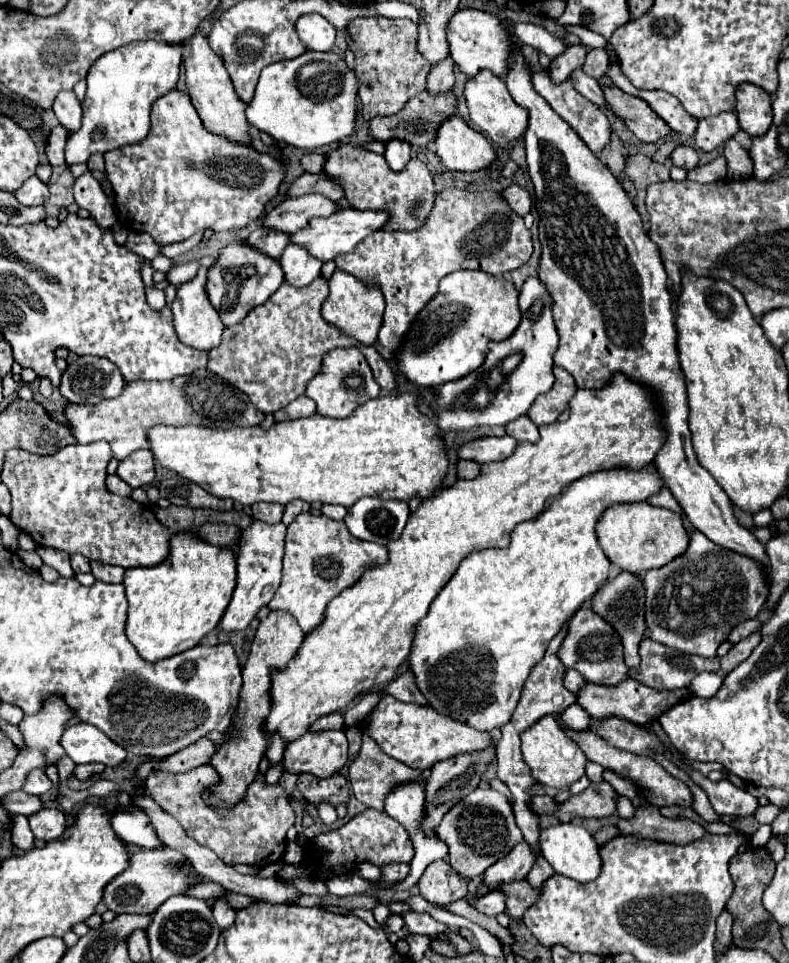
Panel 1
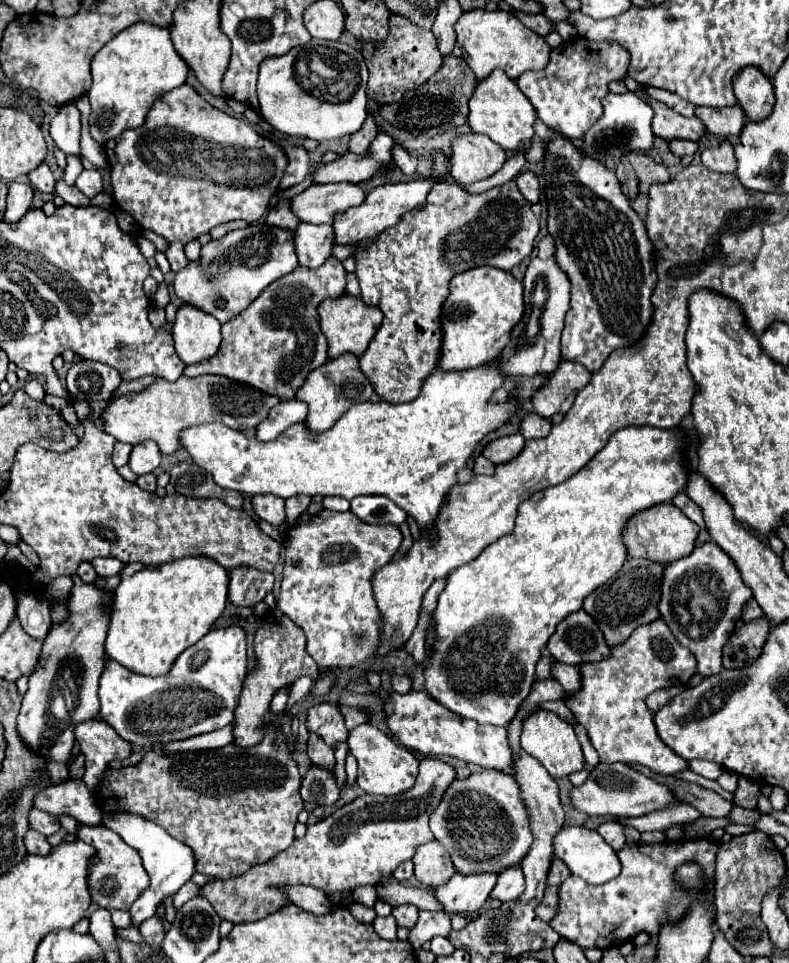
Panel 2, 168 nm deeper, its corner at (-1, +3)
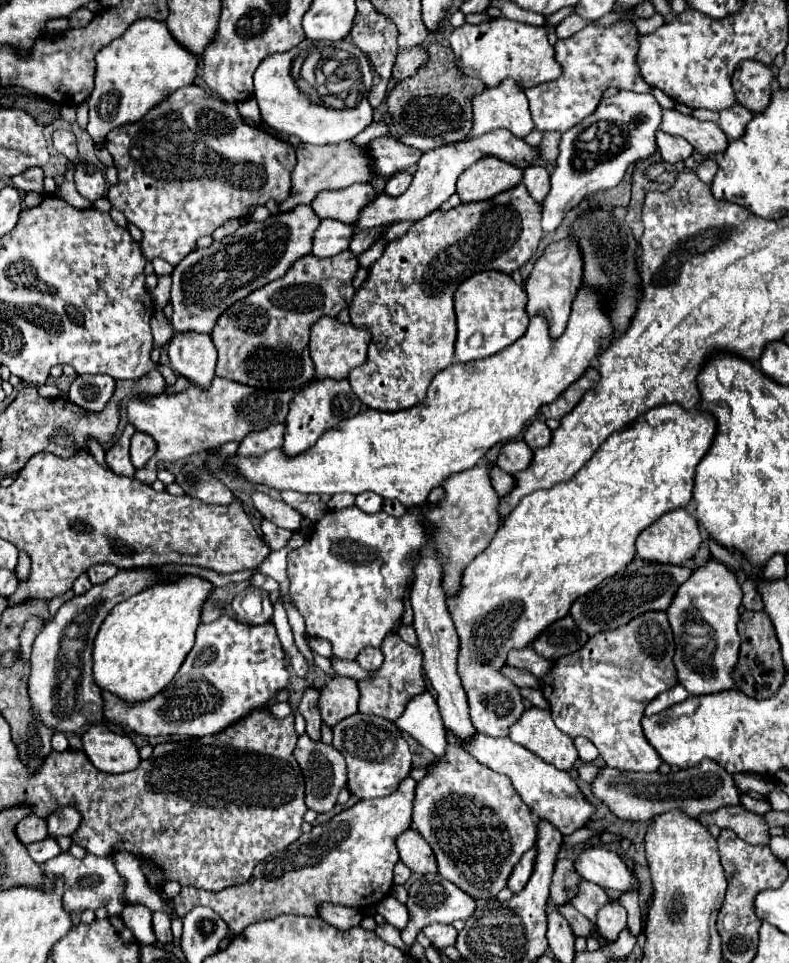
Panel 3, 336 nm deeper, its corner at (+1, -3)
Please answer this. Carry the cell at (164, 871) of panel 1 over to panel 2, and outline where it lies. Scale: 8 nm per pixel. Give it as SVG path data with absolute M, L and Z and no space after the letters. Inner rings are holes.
M106 825L96 827L80 827L78 837L94 847L94 857L88 865L88 891L92 897L92 903L96 903L102 909L124 909L128 911L140 891L148 887L148 875L142 867L142 859L136 849L124 843L124 839L110 831Z

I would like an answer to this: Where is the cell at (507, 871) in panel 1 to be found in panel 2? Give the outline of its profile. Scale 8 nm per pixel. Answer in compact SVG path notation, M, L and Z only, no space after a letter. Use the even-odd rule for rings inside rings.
M454 873L444 885L430 887L430 891L442 903L448 915L474 913L486 905L490 891L496 885L496 879L498 875L492 873L480 873L470 877Z

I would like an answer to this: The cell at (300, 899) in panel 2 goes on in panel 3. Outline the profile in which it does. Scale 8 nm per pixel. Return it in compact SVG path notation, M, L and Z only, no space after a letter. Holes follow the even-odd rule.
M330 903L320 905L318 915L340 931L356 927L362 921L362 913L358 909L350 909L350 907L342 907L342 905L330 905Z

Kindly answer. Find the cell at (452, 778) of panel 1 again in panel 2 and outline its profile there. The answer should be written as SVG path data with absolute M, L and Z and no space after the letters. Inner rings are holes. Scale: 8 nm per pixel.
M424 759L424 761L420 761L418 777L416 777L416 783L412 789L408 789L400 795L362 795L362 797L346 803L344 807L336 809L332 815L324 817L322 821L308 825L308 831L302 839L294 839L292 847L284 849L270 861L252 867L252 871L246 871L244 875L240 875L240 879L210 881L200 887L198 897L206 897L212 903L212 907L216 909L216 913L220 915L220 919L226 919L236 925L236 923L250 923L250 921L264 919L268 913L274 913L280 907L288 905L290 901L288 901L284 887L290 887L290 885L298 885L298 883L312 885L330 895L354 891L356 887L362 887L362 885L376 885L382 877L392 875L394 869L402 861L412 859L416 845L428 843L434 839L434 835L428 827L428 811L432 811L432 807L436 807L436 803L440 801L440 795L444 795L444 787L448 787L448 783L452 779L456 779L456 773L450 765L446 765L438 759Z

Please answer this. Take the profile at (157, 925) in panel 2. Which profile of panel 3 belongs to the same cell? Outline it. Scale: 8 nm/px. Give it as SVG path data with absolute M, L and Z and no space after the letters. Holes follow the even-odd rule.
M156 911L152 915L152 929L154 929L156 941L160 941L160 943L170 943L172 941L170 921L172 921L172 917L166 911Z

